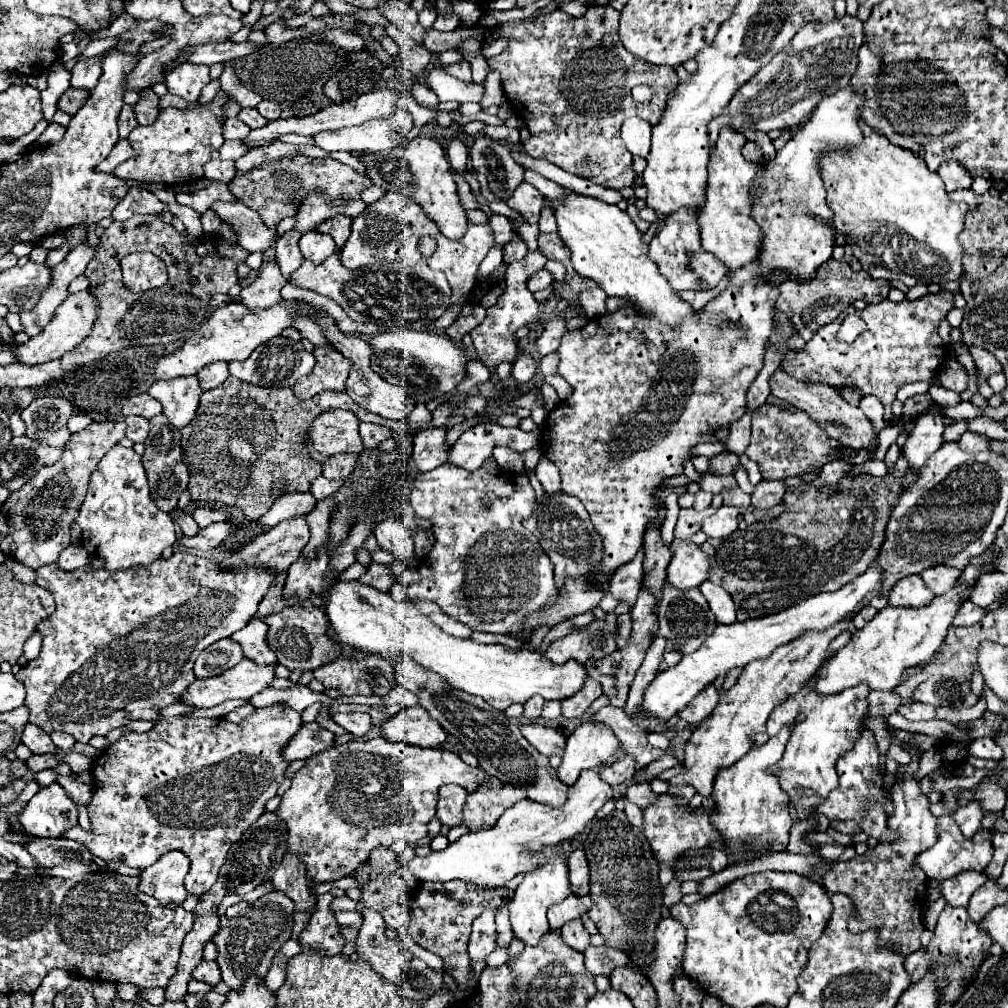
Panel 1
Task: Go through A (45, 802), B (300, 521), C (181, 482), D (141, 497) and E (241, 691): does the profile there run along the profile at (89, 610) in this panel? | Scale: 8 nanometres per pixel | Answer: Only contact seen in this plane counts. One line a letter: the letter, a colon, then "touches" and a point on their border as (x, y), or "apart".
A: apart
B: touches (250, 567)
C: apart
D: touches (125, 569)
E: touches (187, 689)

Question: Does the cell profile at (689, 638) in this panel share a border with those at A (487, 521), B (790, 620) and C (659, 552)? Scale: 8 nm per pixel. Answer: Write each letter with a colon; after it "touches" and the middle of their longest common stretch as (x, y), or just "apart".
A: apart
B: touches (702, 642)
C: touches (661, 592)

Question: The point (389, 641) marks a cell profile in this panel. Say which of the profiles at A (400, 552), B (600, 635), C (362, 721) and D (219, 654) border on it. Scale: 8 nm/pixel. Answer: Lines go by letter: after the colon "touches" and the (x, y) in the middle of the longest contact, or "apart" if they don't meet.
A: apart
B: touches (565, 661)
C: apart
D: apart

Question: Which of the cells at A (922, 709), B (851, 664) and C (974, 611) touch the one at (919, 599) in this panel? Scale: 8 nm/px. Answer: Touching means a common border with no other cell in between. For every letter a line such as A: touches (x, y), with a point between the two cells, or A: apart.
A: apart
B: touches (912, 606)
C: apart

